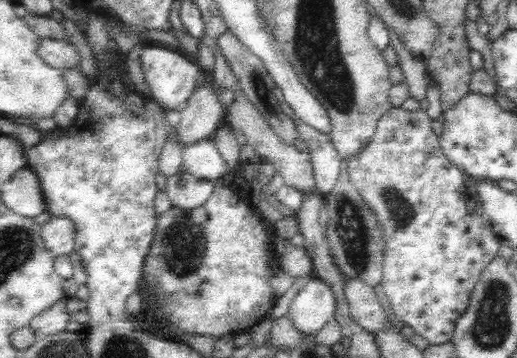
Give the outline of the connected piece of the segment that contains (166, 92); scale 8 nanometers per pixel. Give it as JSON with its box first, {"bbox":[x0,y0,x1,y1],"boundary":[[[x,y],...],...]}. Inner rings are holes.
{"bbox":[141,43,203,111],"boundary":[[[153,43],[142,49],[141,67],[152,97],[166,111],[180,110],[188,98],[192,96],[194,88],[196,88],[203,75],[201,68],[194,59],[188,60],[185,54],[179,54],[173,47],[167,47],[160,43]]]}

